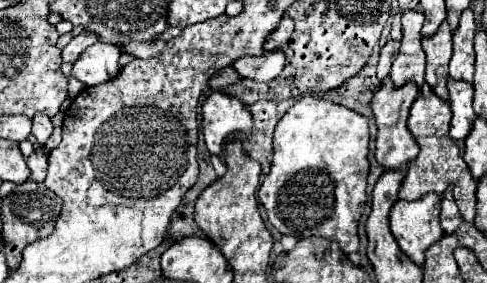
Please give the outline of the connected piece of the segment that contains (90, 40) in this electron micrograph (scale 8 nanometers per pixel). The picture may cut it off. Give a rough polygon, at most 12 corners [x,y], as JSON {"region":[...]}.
{"region":[[87,31],[63,49],[63,63],[75,63],[89,45],[99,41]]}

